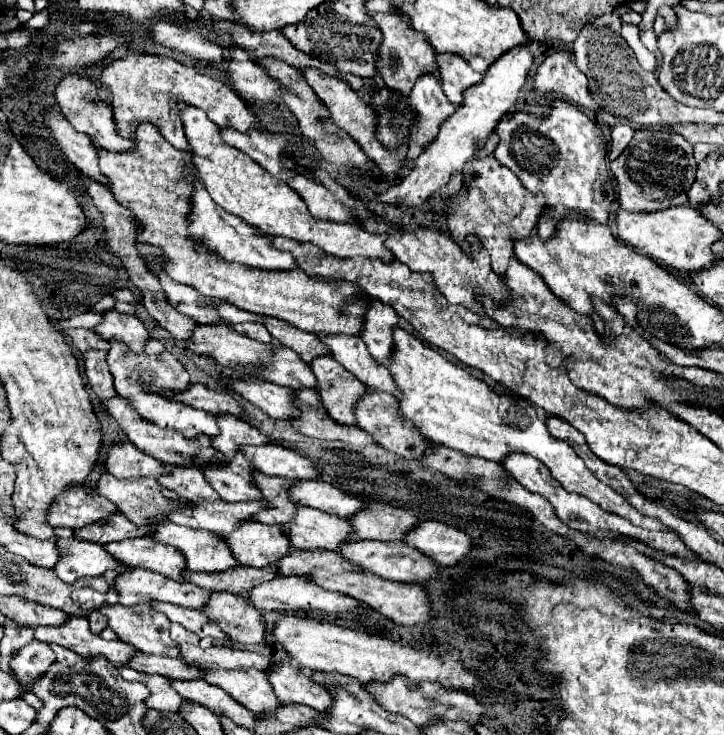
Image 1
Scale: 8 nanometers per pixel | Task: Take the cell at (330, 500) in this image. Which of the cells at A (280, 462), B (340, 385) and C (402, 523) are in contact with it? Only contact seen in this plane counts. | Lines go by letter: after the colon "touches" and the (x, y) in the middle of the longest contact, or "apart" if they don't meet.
A: touches (307, 480)
B: apart
C: touches (359, 511)

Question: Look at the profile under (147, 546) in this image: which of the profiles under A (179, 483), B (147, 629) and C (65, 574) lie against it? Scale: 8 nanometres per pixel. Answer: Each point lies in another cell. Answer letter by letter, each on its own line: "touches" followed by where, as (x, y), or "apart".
A: apart
B: apart
C: touches (116, 557)

